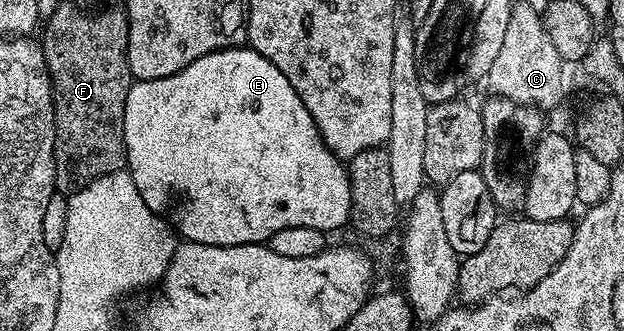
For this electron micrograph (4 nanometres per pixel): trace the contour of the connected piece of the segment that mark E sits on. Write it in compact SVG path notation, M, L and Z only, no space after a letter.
M238 47L220 49L211 55L203 55L203 59L195 59L183 71L175 71L175 75L167 75L159 79L146 81L134 80L125 100L125 163L131 179L135 179L135 187L139 187L139 195L143 195L143 203L151 207L155 215L159 215L185 241L207 243L208 245L259 245L268 243L275 231L284 231L286 227L315 227L325 234L332 234L332 229L341 229L350 224L351 183L346 162L335 156L323 143L323 135L319 135L319 127L315 127L315 119L311 119L311 111L299 99L295 87L287 83L287 75L254 49Z

